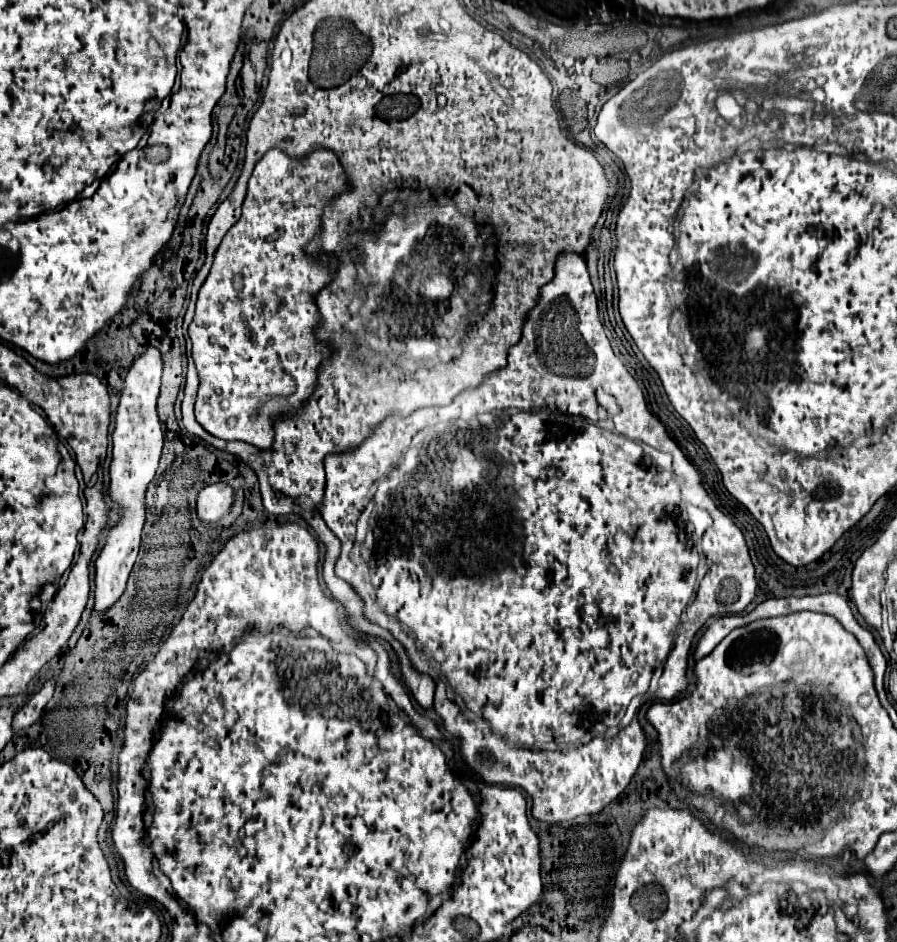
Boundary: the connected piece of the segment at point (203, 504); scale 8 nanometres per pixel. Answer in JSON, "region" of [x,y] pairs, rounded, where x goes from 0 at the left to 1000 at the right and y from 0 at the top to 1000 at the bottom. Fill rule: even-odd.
{"region":[[[253,513],[231,515],[220,525],[220,549],[226,555],[240,555],[258,540],[260,532],[262,523]]]}

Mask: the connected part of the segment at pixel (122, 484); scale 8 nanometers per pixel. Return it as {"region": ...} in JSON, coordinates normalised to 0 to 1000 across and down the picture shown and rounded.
{"region":[[[164,370],[155,381],[151,381],[148,390],[142,396],[139,411],[135,415],[135,428],[130,432],[130,447],[126,458],[126,492],[124,492],[124,515],[122,523],[128,534],[137,540],[137,551],[130,559],[126,559],[119,568],[119,576],[110,587],[106,602],[106,649],[117,651],[139,627],[144,608],[151,600],[157,562],[162,555],[162,519],[173,506],[179,477],[182,477],[182,458],[175,443],[175,421],[179,409],[179,375],[175,370]]]}

